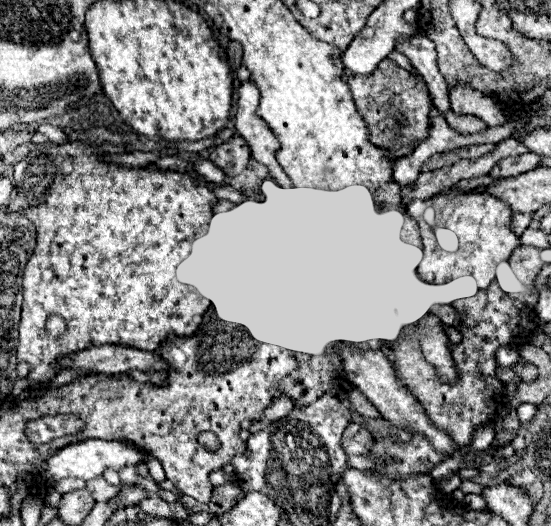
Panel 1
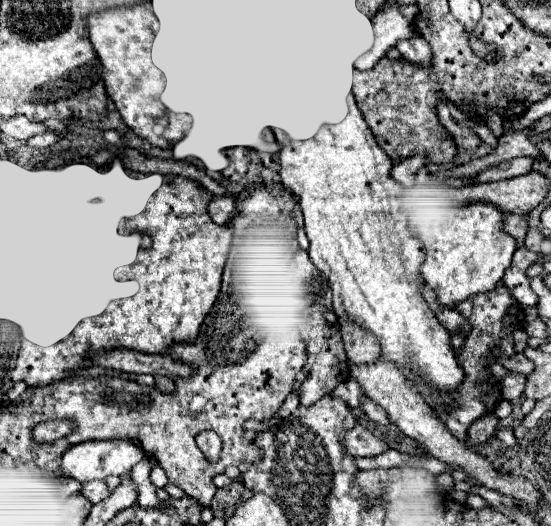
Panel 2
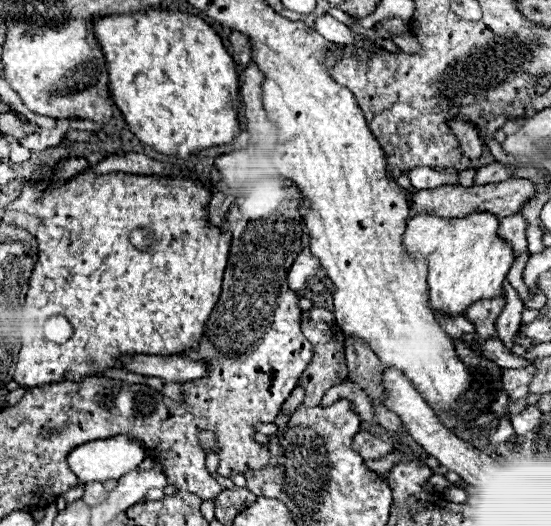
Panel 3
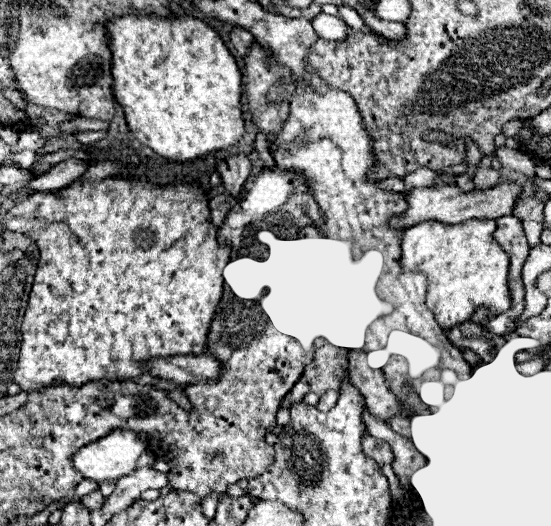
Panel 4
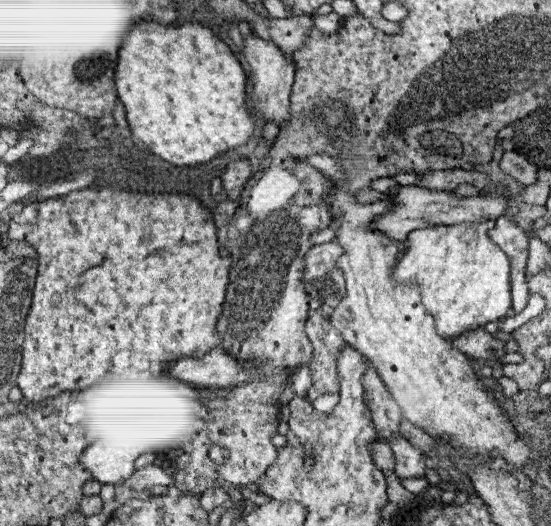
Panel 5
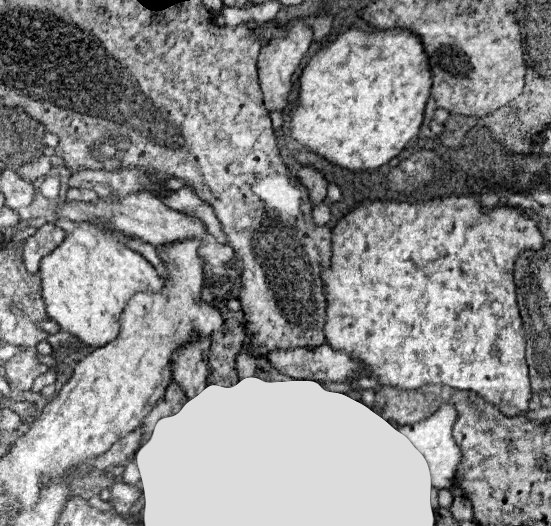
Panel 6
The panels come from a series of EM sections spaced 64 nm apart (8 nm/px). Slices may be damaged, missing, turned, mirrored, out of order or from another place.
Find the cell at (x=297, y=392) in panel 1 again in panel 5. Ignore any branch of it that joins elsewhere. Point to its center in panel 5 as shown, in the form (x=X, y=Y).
(x=328, y=342)

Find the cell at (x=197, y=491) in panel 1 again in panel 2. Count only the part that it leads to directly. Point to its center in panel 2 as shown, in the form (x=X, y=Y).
(x=244, y=362)

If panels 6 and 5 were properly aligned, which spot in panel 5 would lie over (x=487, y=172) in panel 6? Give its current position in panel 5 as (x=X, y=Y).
(x=63, y=172)

